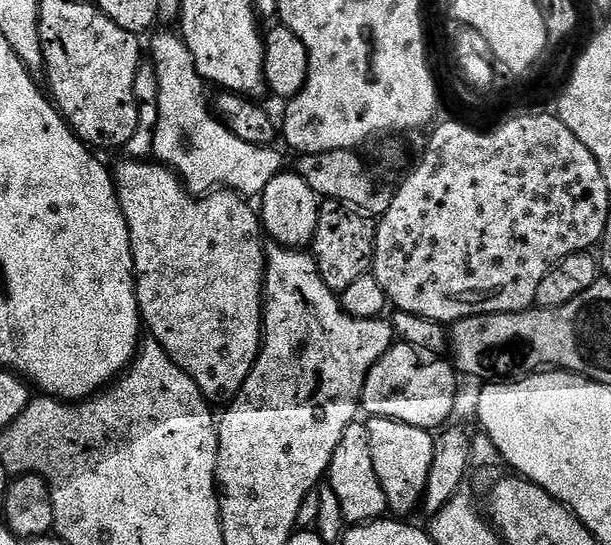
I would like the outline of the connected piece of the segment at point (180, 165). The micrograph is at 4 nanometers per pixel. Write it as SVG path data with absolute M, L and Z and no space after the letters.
M178 32L158 33L154 34L156 37L151 41L151 56L149 56L149 62L156 69L157 75L157 127L152 147L154 160L167 166L168 169L173 169L176 177L192 195L230 191L248 199L258 198L284 168L282 159L277 154L271 153L275 151L253 147L245 143L245 139L237 139L234 131L223 124L213 112L209 97L207 101L208 86L197 71L193 55L183 42L182 36Z

